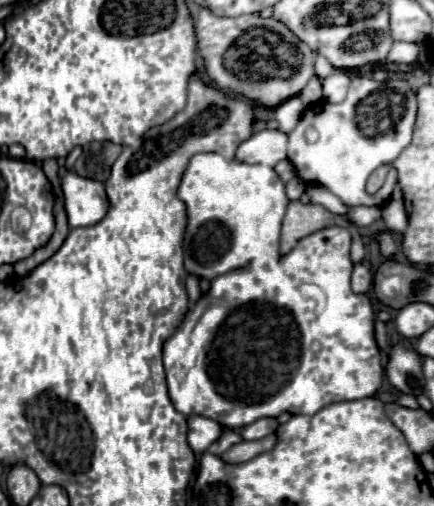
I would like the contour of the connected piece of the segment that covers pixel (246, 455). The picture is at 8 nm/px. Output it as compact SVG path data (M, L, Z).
M270 434L262 440L254 440L254 442L240 442L240 444L234 444L230 450L226 450L220 458L226 462L226 464L242 464L242 462L248 462L252 460L254 456L262 454L262 452L268 452L276 442L276 436Z

